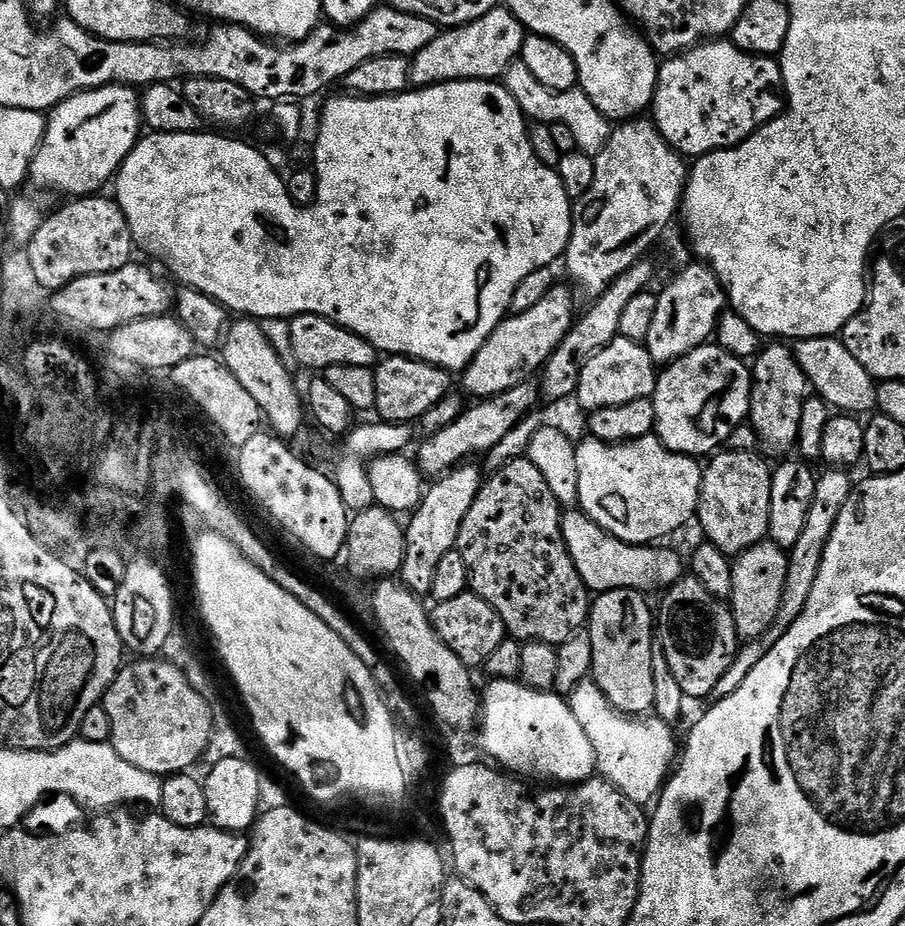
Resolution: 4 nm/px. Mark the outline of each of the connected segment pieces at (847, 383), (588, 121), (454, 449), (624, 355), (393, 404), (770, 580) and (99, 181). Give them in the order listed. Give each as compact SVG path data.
M819 336L814 339L797 340L792 346L795 360L806 374L809 387L827 401L829 407L848 413L863 416L877 409L877 381L862 366L858 358L846 349L839 337Z
M518 58L505 70L502 83L505 90L514 98L514 102L518 102L529 121L570 126L577 149L582 152L595 154L606 146L613 125L600 113L598 106L590 102L588 95L579 86L570 89L569 92L550 90L542 86L542 82L538 82L538 78L534 78L534 74L530 74L530 70L526 70L526 66Z
M525 382L502 394L473 403L476 405L473 408L471 405L455 422L446 426L446 430L438 430L438 434L423 441L425 444L421 446L420 456L418 455L421 473L425 477L435 478L449 472L451 468L471 461L475 452L486 454L491 448L498 446L498 442L502 442L502 438L506 438L506 434L510 434L510 430L514 430L514 426L518 426L518 422L537 407L536 399L539 401L541 396L535 383Z
M617 336L614 342L607 344L598 354L594 354L586 362L582 374L578 378L576 387L575 403L578 402L584 407L585 413L594 410L602 410L606 406L622 406L625 402L634 402L638 398L649 398L656 388L658 366L650 358L647 347L639 340L627 340L624 336Z
M385 355L375 365L374 371L376 385L378 386L378 398L376 399L374 412L375 415L380 415L377 417L381 421L389 424L412 424L419 421L420 416L426 414L426 410L430 410L430 406L434 406L434 402L438 402L454 388L453 377L445 369L438 368L435 364L427 364L425 360L414 360L411 356Z
M761 542L735 557L732 569L734 590L730 607L732 617L736 619L737 633L745 641L758 640L772 627L778 614L778 606L782 602L782 590L786 586L788 552L774 543Z
M107 84L101 88L95 88L89 92L79 92L70 98L66 98L61 104L57 104L55 108L47 113L46 123L44 125L44 141L40 144L40 148L36 151L36 157L32 160L32 170L30 173L31 183L36 183L40 188L49 188L52 192L61 192L62 195L68 196L64 198L83 198L101 191L100 188L104 183L111 181L119 172L120 167L124 164L124 159L130 155L136 148L137 140L141 139L142 117L140 115L140 98L141 93L137 89L126 84Z

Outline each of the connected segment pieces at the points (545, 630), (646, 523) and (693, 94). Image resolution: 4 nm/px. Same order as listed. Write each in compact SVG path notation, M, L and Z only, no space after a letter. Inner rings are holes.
M521 458L519 460L512 460L485 479L484 485L480 488L478 498L474 498L474 506L470 506L470 510L466 514L466 522L462 522L462 530L458 534L455 551L460 552L462 554L462 562L466 562L469 589L477 592L486 602L490 602L490 606L494 606L494 610L498 610L498 615L501 616L504 623L505 633L511 639L521 642L537 640L538 642L546 642L547 644L559 646L565 644L570 637L577 636L588 623L590 615L590 589L582 582L582 578L578 574L578 570L566 550L566 542L562 538L561 515L562 505L558 502L558 498L554 498L553 492L550 491L550 486L546 486L546 478L542 478L541 472L538 471L538 466L534 466L534 462L530 462L526 458Z
M653 434L625 444L607 444L601 440L584 438L576 444L578 458L579 507L598 527L627 544L655 545L663 536L672 536L679 528L693 523L700 506L700 487L704 468L699 459L671 452Z
M724 38L701 42L679 56L667 57L660 64L656 93L650 109L651 119L665 142L685 158L699 158L707 152L735 148L747 136L752 136L764 124L780 115L786 104L784 79L780 65L770 56L753 56Z

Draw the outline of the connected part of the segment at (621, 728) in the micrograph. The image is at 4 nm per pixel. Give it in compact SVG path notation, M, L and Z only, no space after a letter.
M591 678L578 682L570 703L574 718L578 718L582 730L586 730L586 738L590 738L590 746L594 746L597 773L622 790L630 802L651 805L659 797L678 760L678 744L676 748L676 740L672 737L673 725L620 712Z

